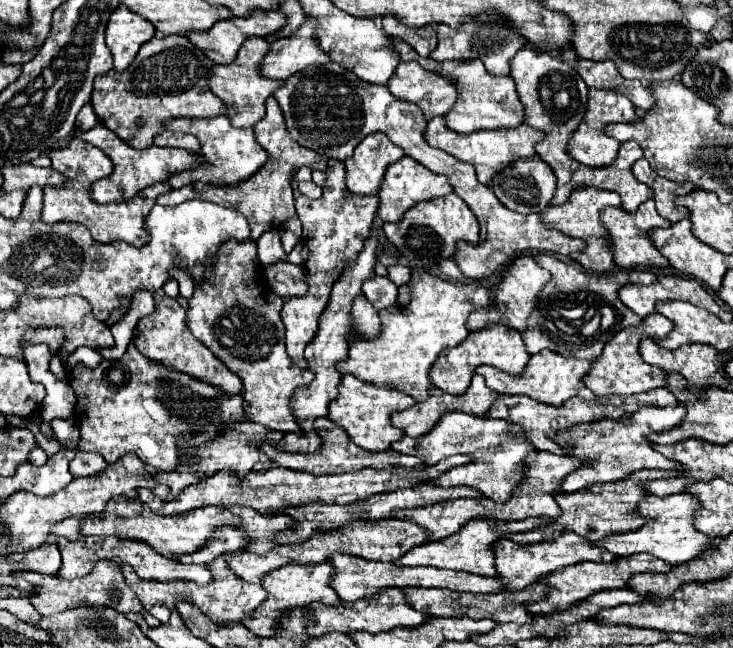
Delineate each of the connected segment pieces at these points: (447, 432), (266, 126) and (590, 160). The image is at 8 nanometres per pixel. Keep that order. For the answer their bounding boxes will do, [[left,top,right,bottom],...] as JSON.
[[392,413,534,501],[156,97,328,241],[568,89,636,167]]

